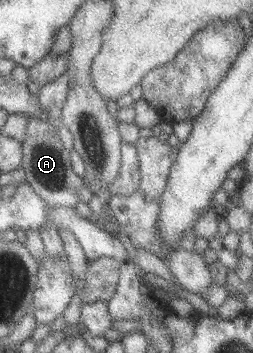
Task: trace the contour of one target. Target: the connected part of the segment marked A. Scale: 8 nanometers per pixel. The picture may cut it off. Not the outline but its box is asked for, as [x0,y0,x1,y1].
[19,117,92,209]

